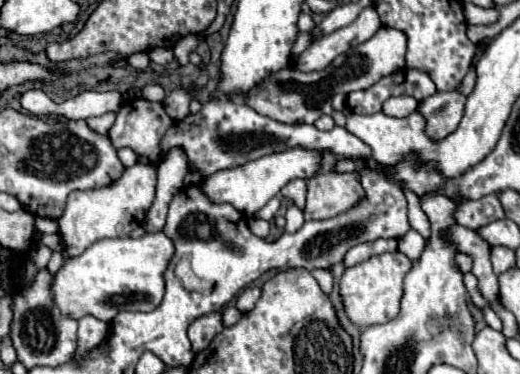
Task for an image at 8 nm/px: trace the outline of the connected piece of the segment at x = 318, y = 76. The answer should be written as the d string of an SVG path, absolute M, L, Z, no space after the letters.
M382 27L370 41L360 43L358 47L338 55L326 69L304 73L296 67L282 69L274 73L274 77L266 79L254 93L238 95L244 99L256 113L262 113L280 123L314 123L320 115L328 115L328 103L336 93L348 95L350 91L366 89L378 83L382 77L392 75L404 69L406 55L406 35L398 29Z

